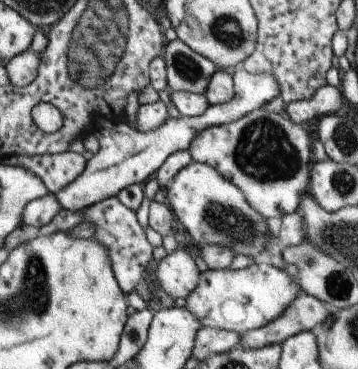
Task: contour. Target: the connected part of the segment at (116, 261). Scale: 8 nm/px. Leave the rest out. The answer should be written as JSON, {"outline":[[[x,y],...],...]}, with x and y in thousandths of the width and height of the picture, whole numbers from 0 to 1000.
{"outline":[[[299,537],[237,569],[237,596],[260,602],[271,618],[271,656],[304,667],[304,688],[316,699],[316,732],[324,734],[327,762],[349,799],[377,791],[399,743],[422,732],[427,710],[427,667],[413,650],[408,623],[388,607],[377,572],[360,569],[332,537]]]}

